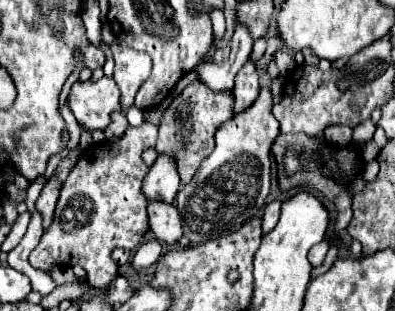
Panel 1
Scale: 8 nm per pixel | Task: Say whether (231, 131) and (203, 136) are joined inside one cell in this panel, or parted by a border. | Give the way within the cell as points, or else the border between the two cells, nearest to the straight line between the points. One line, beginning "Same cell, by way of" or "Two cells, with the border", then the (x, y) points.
Two cells, with the border (181, 185), (191, 182), (203, 159), (208, 157), (215, 148), (214, 136), (217, 129), (224, 125), (233, 115)

